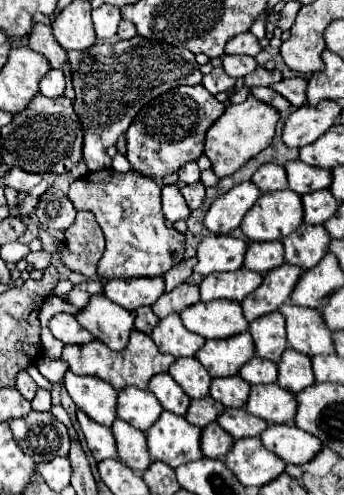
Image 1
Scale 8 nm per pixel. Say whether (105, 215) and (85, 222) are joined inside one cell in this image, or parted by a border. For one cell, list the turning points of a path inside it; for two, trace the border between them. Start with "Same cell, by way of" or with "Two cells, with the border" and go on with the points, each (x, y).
Two cells, with the border (77, 211), (87, 210), (92, 212), (105, 238), (105, 250), (98, 262), (97, 274)

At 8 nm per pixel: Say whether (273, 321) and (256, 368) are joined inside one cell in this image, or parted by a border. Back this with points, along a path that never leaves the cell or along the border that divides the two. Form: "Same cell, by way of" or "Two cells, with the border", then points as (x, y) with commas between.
Two cells, with the border (256, 355), (258, 355), (260, 358), (271, 360), (272, 362), (277, 363)

